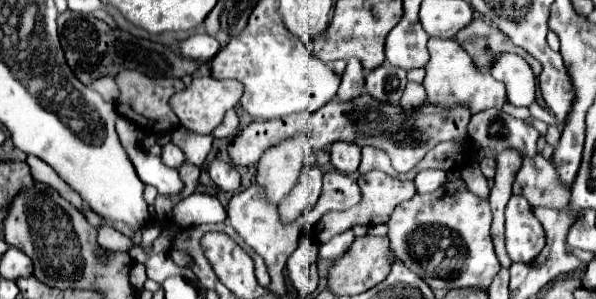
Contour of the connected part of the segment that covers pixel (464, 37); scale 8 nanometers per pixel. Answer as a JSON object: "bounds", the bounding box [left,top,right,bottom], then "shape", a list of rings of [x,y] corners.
{"bounds":[456,19,542,77],"shape":[[[474,19],[474,21],[470,21],[470,25],[466,25],[462,31],[458,31],[456,41],[462,43],[462,47],[468,51],[468,55],[474,59],[474,63],[482,71],[486,71],[492,65],[494,57],[502,51],[512,51],[516,55],[522,55],[528,61],[528,65],[532,67],[536,77],[542,71],[542,65],[528,51],[510,43],[510,39],[506,39],[506,35],[502,35],[502,31],[498,31],[494,25],[482,21],[482,19]]]}

